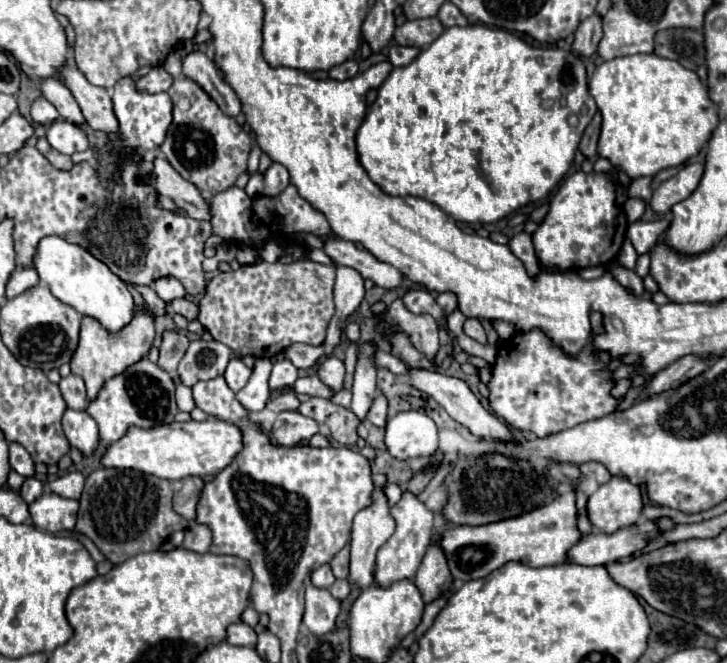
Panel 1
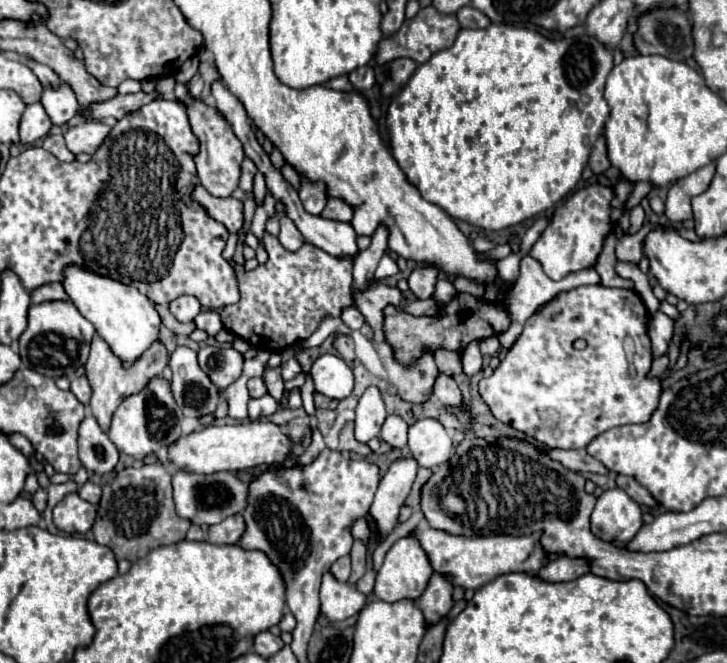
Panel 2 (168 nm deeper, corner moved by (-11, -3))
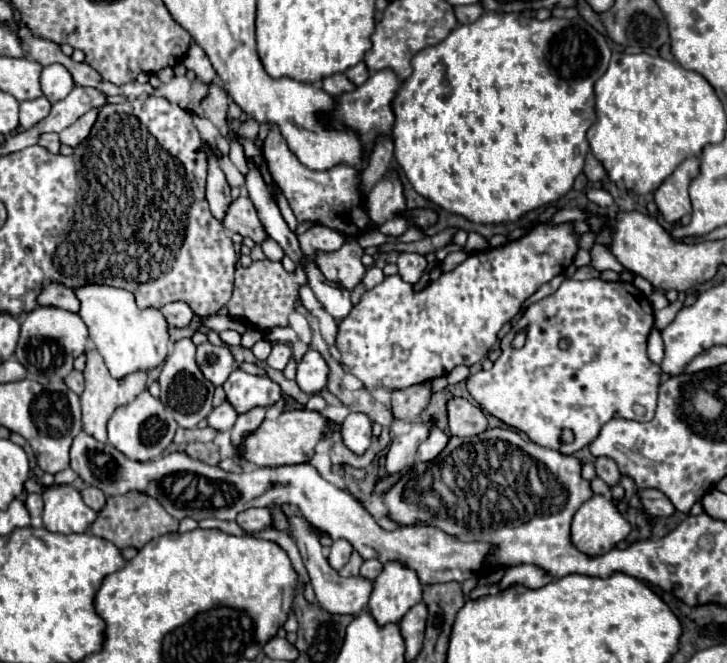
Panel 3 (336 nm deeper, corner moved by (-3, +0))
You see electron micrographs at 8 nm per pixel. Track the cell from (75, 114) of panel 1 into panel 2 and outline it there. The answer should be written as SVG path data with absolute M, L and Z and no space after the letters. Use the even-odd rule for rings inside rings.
M29 60L27 66L35 72L35 76L39 78L39 82L43 84L43 88L47 88L47 84L59 84L59 80L61 80L51 68L47 68L47 66L43 66L43 64L35 62L35 60Z

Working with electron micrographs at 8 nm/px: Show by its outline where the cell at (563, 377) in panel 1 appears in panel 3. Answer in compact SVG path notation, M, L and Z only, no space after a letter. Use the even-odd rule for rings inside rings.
M565 279L553 295L527 307L521 321L501 339L501 357L489 371L469 375L467 389L487 413L501 419L509 427L523 431L533 443L571 455L589 445L599 435L601 427L613 417L651 421L655 415L661 367L651 363L647 357L647 337L651 329L653 307L633 283L613 283L603 279ZM519 331L525 331L527 339L521 349L513 349L511 341ZM563 337L569 341L567 349L559 347L559 341ZM561 429L573 429L575 441L561 445Z

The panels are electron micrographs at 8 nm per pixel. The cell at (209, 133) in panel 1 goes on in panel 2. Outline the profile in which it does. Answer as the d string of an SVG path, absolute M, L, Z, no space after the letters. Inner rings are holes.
M193 56L181 66L175 75L175 79L179 81L179 84L175 84L175 96L179 102L185 104L187 114L189 114L189 122L191 122L191 130L199 140L199 152L193 156L199 182L205 186L205 190L209 194L225 198L225 196L231 196L239 186L241 162L245 160L245 152L243 152L243 142L235 136L235 132L233 132L231 124L225 120L225 116L215 106L209 106L201 98L191 96L187 83L198 72L199 65L199 57Z

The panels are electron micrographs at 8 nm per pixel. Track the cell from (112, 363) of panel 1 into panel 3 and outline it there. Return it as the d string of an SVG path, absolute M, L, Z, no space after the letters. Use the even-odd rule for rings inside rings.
M89 349L85 351L87 355L87 367L85 367L85 391L81 393L81 411L83 411L83 431L91 437L95 437L97 441L105 443L107 441L107 421L111 419L111 413L121 407L131 403L141 391L145 391L145 381L147 381L147 373L137 371L131 373L123 379L113 379L107 373L107 367L103 363L103 357L97 353L97 349Z

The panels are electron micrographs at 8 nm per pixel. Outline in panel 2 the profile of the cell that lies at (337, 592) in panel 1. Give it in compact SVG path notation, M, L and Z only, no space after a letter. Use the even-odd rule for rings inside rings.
M369 570L369 572L365 572L365 576L355 584L355 588L357 588L359 592L363 592L363 594L369 594L369 592L373 590L373 584L375 584L375 572Z

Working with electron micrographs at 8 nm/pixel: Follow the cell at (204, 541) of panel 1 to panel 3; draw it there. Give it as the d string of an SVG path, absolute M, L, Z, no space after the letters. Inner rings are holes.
M263 507L263 509L247 509L243 513L239 513L239 517L235 519L245 531L249 533L259 533L259 531L265 531L271 527L271 509L269 507Z

